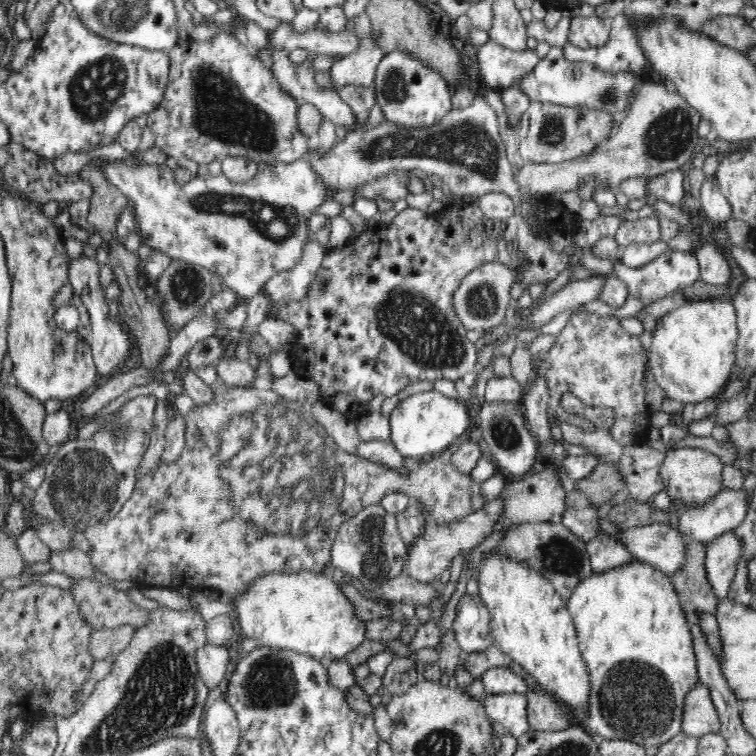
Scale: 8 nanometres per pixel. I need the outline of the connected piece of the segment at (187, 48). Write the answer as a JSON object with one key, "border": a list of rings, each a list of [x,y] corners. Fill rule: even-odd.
{"border":[[[221,32],[207,41],[188,38],[168,50],[170,61],[169,81],[162,103],[148,114],[147,126],[155,136],[155,146],[168,157],[181,156],[197,164],[208,164],[213,160],[224,161],[228,157],[245,157],[255,163],[289,163],[306,158],[312,138],[298,129],[300,106],[274,78],[268,65],[250,54],[232,33]]]}

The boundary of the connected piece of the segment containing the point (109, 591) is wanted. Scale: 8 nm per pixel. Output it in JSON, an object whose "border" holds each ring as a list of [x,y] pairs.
{"border":[[[75,578],[70,590],[80,607],[80,615],[90,623],[92,630],[123,624],[140,628],[148,622],[148,610],[129,601],[126,593],[95,583],[90,578]]]}

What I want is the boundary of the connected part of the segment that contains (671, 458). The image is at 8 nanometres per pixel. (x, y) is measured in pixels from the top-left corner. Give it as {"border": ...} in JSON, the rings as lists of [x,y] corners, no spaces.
{"border":[[[680,448],[666,451],[660,474],[671,500],[682,500],[683,507],[702,506],[722,490],[723,463],[718,457],[700,448]]]}

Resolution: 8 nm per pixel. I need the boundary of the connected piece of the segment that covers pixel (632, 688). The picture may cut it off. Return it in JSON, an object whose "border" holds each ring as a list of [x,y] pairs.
{"border":[[[635,560],[634,562],[630,562],[630,564],[624,564],[624,566],[618,566],[618,568],[606,570],[601,573],[593,573],[592,576],[584,578],[583,582],[580,582],[574,588],[572,596],[566,602],[566,608],[575,624],[579,649],[583,661],[586,663],[590,681],[587,713],[583,722],[578,726],[581,726],[598,739],[626,740],[641,744],[645,748],[648,748],[648,746],[656,746],[658,748],[658,746],[666,744],[670,738],[674,738],[676,734],[682,733],[684,700],[686,700],[686,694],[696,686],[696,682],[699,682],[699,676],[693,647],[693,636],[689,622],[685,617],[684,603],[680,600],[679,595],[672,586],[671,580],[661,570],[656,570],[653,566],[645,562]]]}

